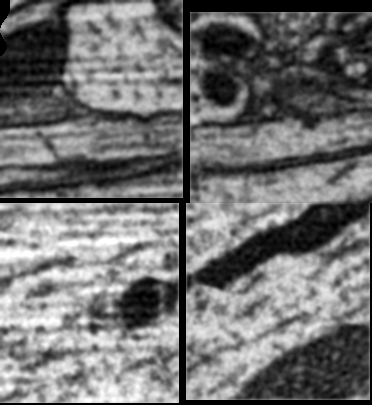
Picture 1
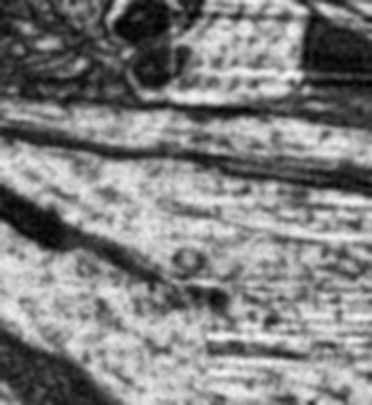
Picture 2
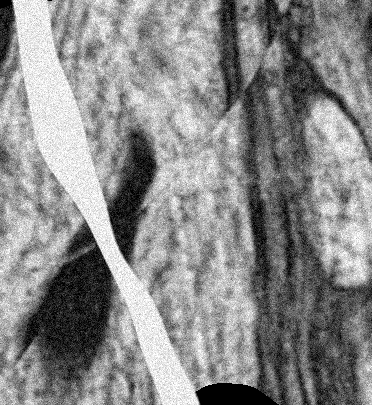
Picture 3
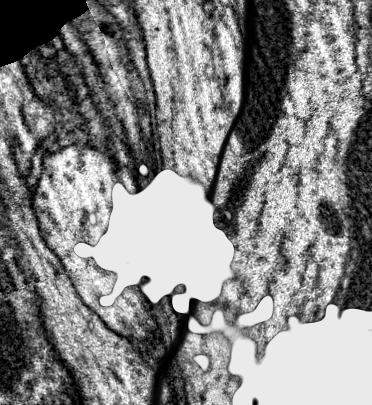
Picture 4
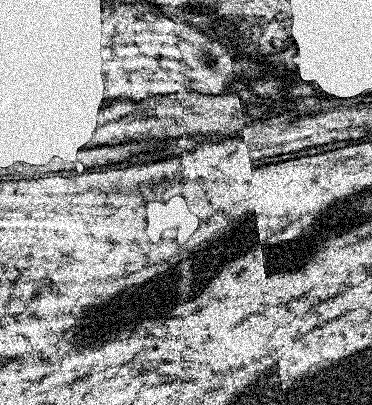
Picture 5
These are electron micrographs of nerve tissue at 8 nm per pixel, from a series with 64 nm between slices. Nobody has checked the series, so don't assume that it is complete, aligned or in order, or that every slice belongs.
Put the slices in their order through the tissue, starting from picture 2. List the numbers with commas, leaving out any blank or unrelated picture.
2, 1, 5, 3, 4

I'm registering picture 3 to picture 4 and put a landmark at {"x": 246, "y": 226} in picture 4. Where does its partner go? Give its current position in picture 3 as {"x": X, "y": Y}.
{"x": 127, "y": 156}

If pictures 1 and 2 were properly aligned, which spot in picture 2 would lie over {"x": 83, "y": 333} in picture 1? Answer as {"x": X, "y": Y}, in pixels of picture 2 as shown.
{"x": 284, "y": 341}

